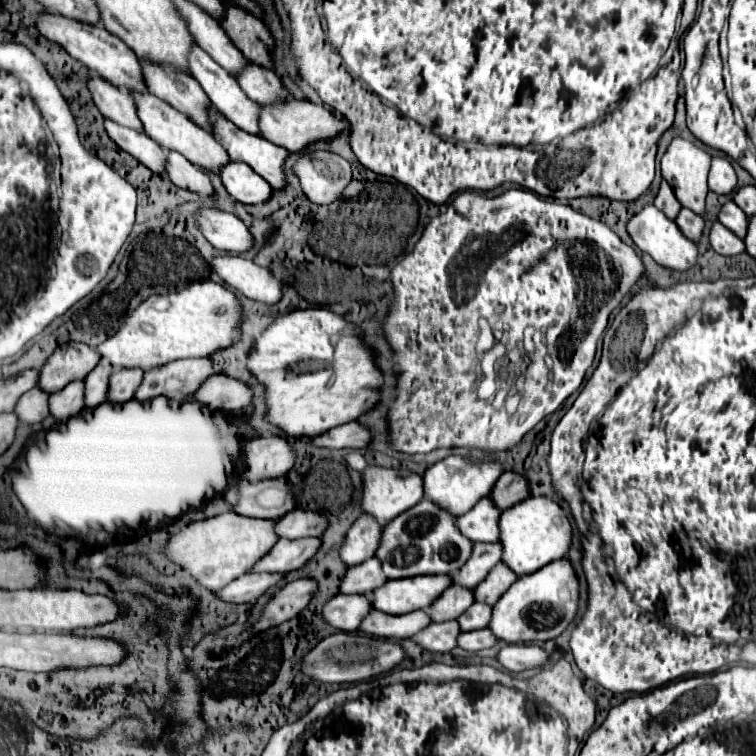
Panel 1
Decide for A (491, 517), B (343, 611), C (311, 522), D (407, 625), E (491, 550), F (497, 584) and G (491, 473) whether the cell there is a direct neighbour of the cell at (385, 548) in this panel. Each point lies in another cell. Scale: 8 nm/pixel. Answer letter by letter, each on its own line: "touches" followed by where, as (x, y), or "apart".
A: touches (462, 531)
B: apart
C: apart
D: apart
E: touches (466, 561)
F: apart
G: touches (441, 505)

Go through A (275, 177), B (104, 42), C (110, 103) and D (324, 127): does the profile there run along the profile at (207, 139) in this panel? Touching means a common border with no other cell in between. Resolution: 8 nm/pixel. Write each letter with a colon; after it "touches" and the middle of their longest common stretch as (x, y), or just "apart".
A: touches (221, 144)
B: touches (138, 92)
C: touches (137, 112)
D: apart

